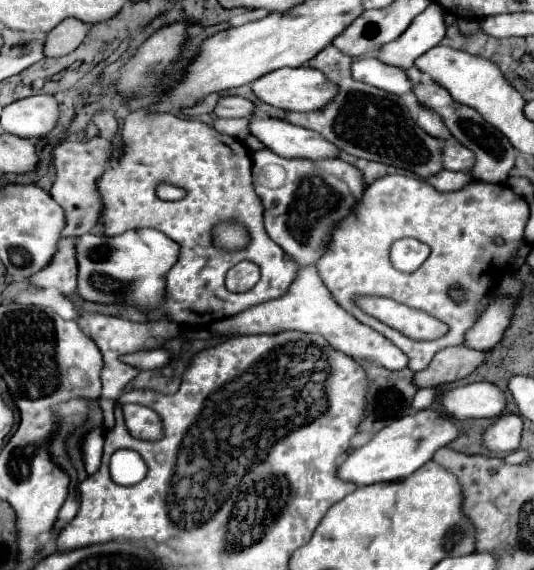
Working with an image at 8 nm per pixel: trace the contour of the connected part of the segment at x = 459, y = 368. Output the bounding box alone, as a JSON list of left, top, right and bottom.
[415,347,487,387]

